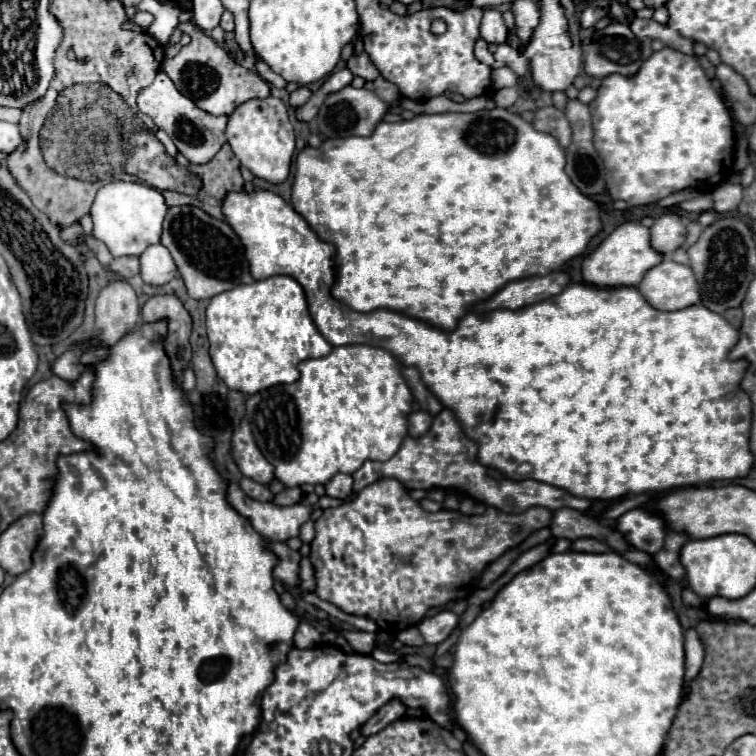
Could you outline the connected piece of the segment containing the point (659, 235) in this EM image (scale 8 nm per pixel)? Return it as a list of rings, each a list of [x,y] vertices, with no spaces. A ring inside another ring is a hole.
[[[678,214],[660,216],[650,228],[650,244],[656,252],[670,256],[674,250],[684,246],[686,226]]]

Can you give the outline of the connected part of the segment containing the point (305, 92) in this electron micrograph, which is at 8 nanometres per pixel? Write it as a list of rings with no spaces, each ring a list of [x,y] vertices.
[[[298,88],[298,90],[294,90],[294,92],[290,94],[290,106],[296,110],[298,106],[302,106],[302,104],[308,102],[310,94],[312,94],[312,92],[310,92],[308,88]]]

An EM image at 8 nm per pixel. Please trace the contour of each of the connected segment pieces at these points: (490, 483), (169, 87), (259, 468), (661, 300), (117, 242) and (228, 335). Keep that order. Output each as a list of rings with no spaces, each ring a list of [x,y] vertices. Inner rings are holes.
[[[444,408],[440,414],[434,416],[434,422],[424,436],[420,436],[420,438],[406,436],[398,454],[394,454],[390,460],[386,460],[386,462],[368,460],[368,462],[364,462],[352,474],[352,478],[354,478],[352,492],[358,494],[368,484],[380,480],[380,476],[398,478],[402,484],[406,484],[412,490],[460,488],[460,490],[466,490],[468,494],[472,494],[478,502],[484,502],[488,506],[494,506],[498,510],[512,512],[512,514],[520,514],[532,506],[544,506],[550,510],[558,510],[558,508],[586,510],[590,506],[590,502],[586,498],[572,496],[566,490],[554,488],[550,484],[542,484],[536,480],[526,480],[526,482],[494,480],[492,476],[488,476],[488,468],[478,460],[478,446],[474,444],[474,440],[470,440],[464,434],[460,422],[456,420],[456,416],[448,408]]]
[[[158,72],[154,82],[140,92],[138,108],[144,114],[148,114],[154,120],[154,124],[158,124],[172,138],[176,148],[192,164],[206,164],[206,162],[210,162],[218,154],[222,144],[226,142],[224,128],[226,128],[228,118],[226,116],[212,116],[212,114],[200,110],[190,98],[186,98],[184,94],[180,94],[176,90],[172,80],[164,72]]]
[[[242,420],[238,430],[232,434],[232,458],[244,476],[258,480],[260,484],[268,484],[274,478],[274,468],[270,468],[270,464],[258,450],[246,420]]]
[[[662,260],[650,268],[636,288],[658,310],[682,310],[700,304],[700,288],[692,268],[674,260]]]
[[[108,182],[98,190],[90,208],[90,218],[94,222],[92,236],[106,244],[112,256],[140,256],[150,244],[160,242],[166,212],[168,206],[158,190],[140,182]]]
[[[272,276],[254,284],[242,284],[242,288],[222,292],[222,296],[214,296],[206,308],[206,330],[210,358],[218,376],[222,376],[230,388],[242,394],[256,394],[276,384],[292,384],[298,378],[296,362],[300,364],[306,358],[322,358],[332,350],[310,318],[302,286],[290,276]]]

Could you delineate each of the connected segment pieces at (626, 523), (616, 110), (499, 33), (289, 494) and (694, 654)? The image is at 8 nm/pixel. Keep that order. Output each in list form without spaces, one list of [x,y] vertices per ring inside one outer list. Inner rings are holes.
[[[636,508],[620,516],[616,530],[626,538],[632,548],[642,550],[650,556],[654,556],[662,548],[666,536],[666,524],[662,516],[646,508]]]
[[[662,48],[660,52],[654,52],[646,64],[642,64],[642,68],[638,70],[638,74],[626,78],[626,76],[606,76],[602,80],[602,86],[598,90],[596,100],[590,104],[590,112],[592,112],[592,128],[594,128],[594,148],[598,150],[598,154],[602,156],[604,164],[606,164],[606,188],[608,194],[614,200],[624,200],[630,206],[642,206],[642,204],[652,204],[658,202],[660,198],[672,194],[672,192],[680,192],[686,188],[694,188],[698,192],[712,192],[718,184],[724,182],[724,176],[732,174],[732,166],[734,166],[734,126],[732,120],[728,116],[728,110],[722,102],[722,98],[718,96],[718,92],[712,88],[710,78],[706,76],[706,72],[702,70],[702,66],[698,64],[698,60],[694,56],[682,54],[678,50],[672,48]]]
[[[486,8],[482,26],[480,26],[480,38],[492,44],[504,44],[508,38],[508,26],[502,18],[502,12],[496,8]]]
[[[284,488],[280,494],[276,494],[274,496],[274,504],[278,504],[278,506],[292,506],[292,504],[296,504],[296,502],[300,502],[302,500],[302,492],[300,492],[300,488]]]
[[[694,628],[686,630],[684,650],[686,650],[686,682],[690,682],[698,674],[698,668],[702,668],[704,662],[704,644]]]

